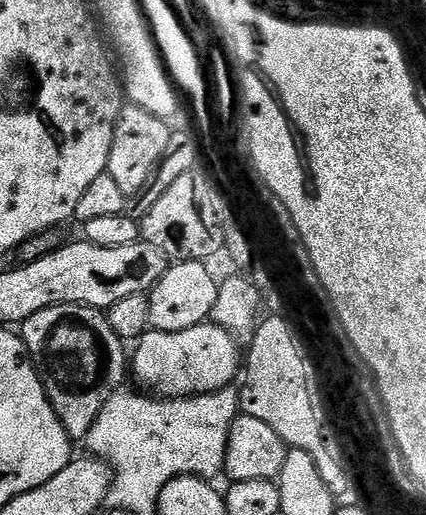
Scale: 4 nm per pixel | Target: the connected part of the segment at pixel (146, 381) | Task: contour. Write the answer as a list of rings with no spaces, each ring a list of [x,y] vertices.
[[[214,323],[170,333],[151,329],[139,338],[129,361],[129,369],[144,390],[164,399],[194,397],[228,388],[241,373],[240,342],[231,332]]]

